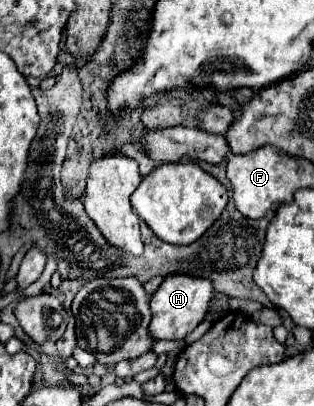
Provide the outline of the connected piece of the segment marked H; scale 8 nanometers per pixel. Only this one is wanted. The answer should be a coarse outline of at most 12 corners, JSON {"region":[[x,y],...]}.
{"region":[[169,275],[151,295],[149,335],[183,339],[213,297],[209,279]]}

